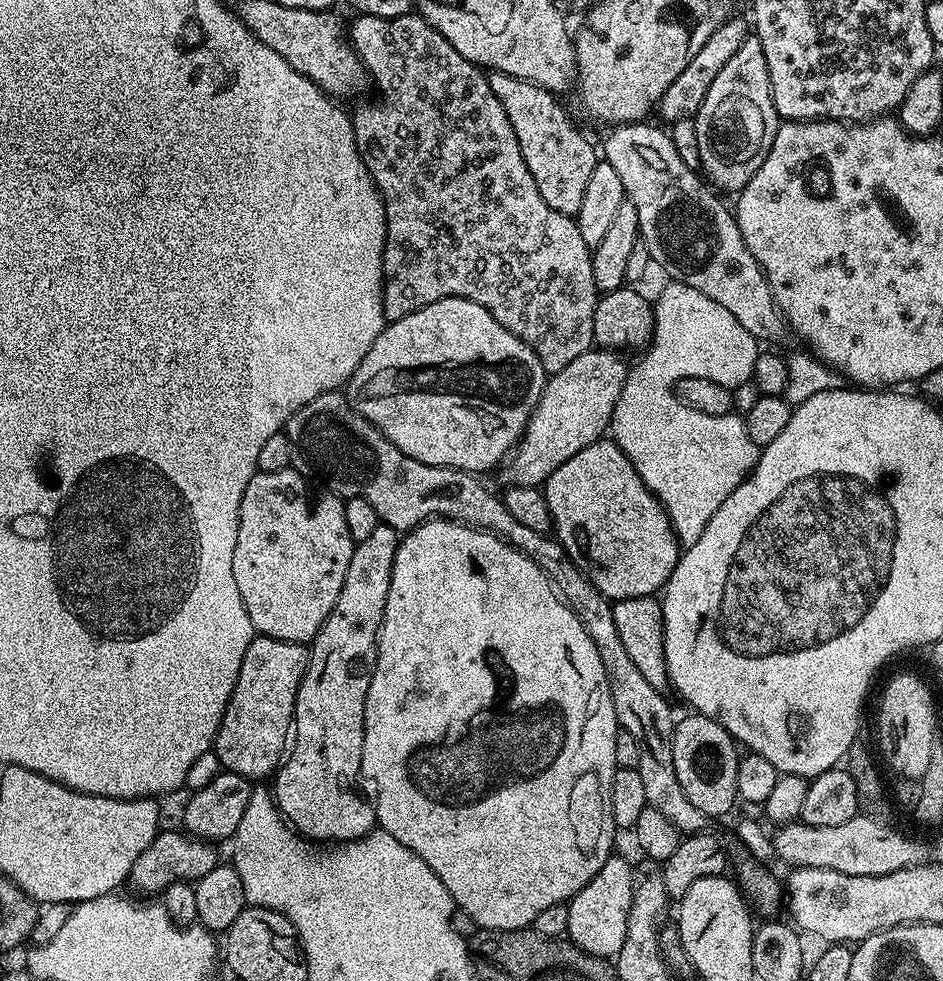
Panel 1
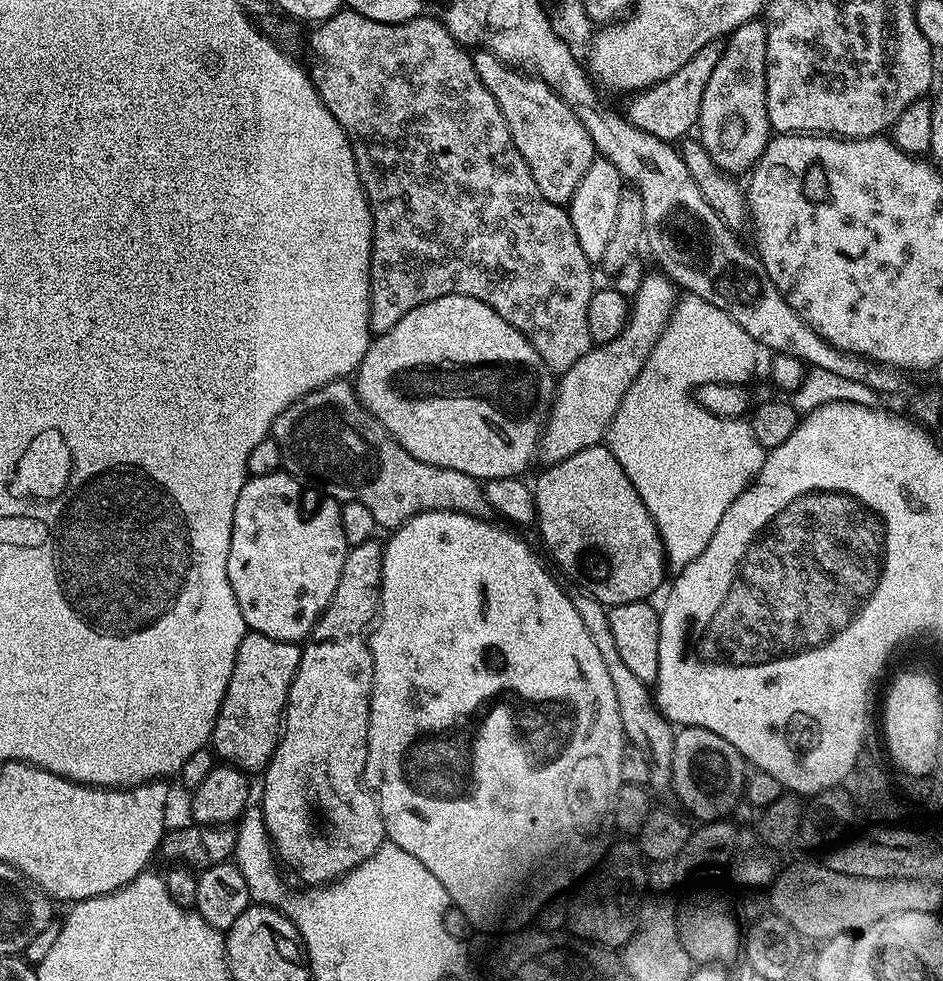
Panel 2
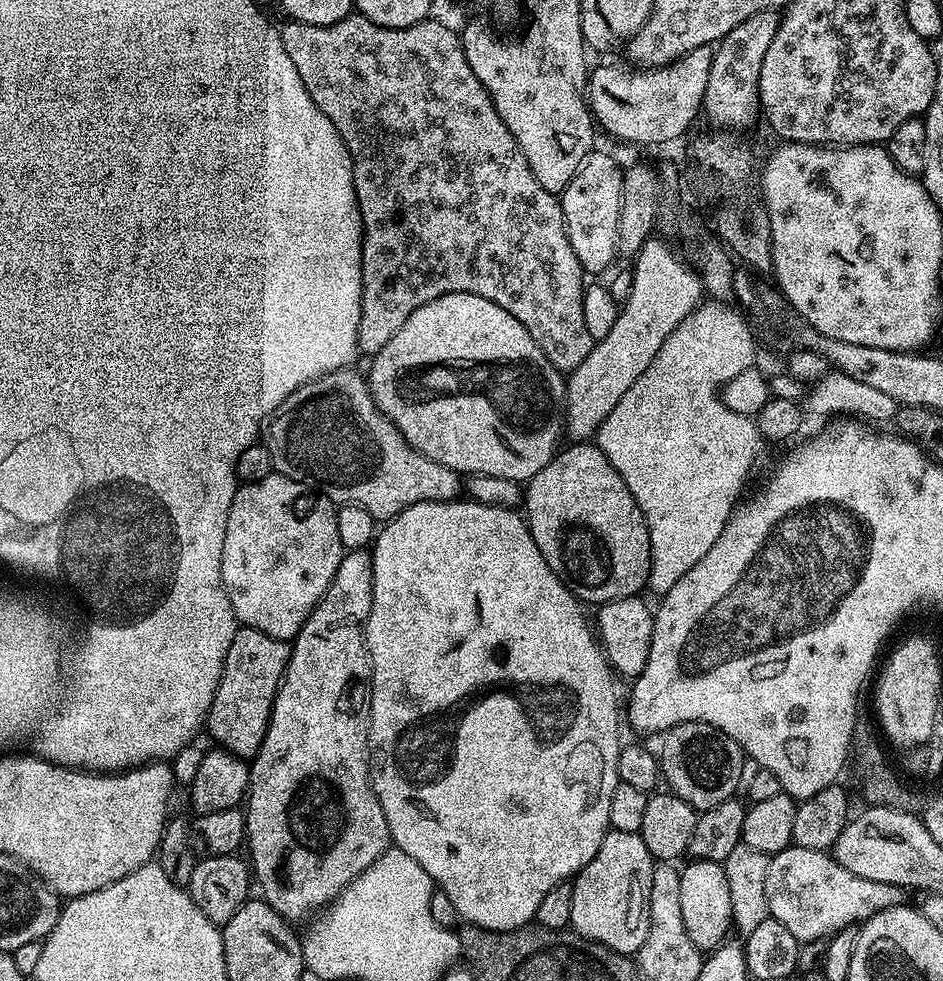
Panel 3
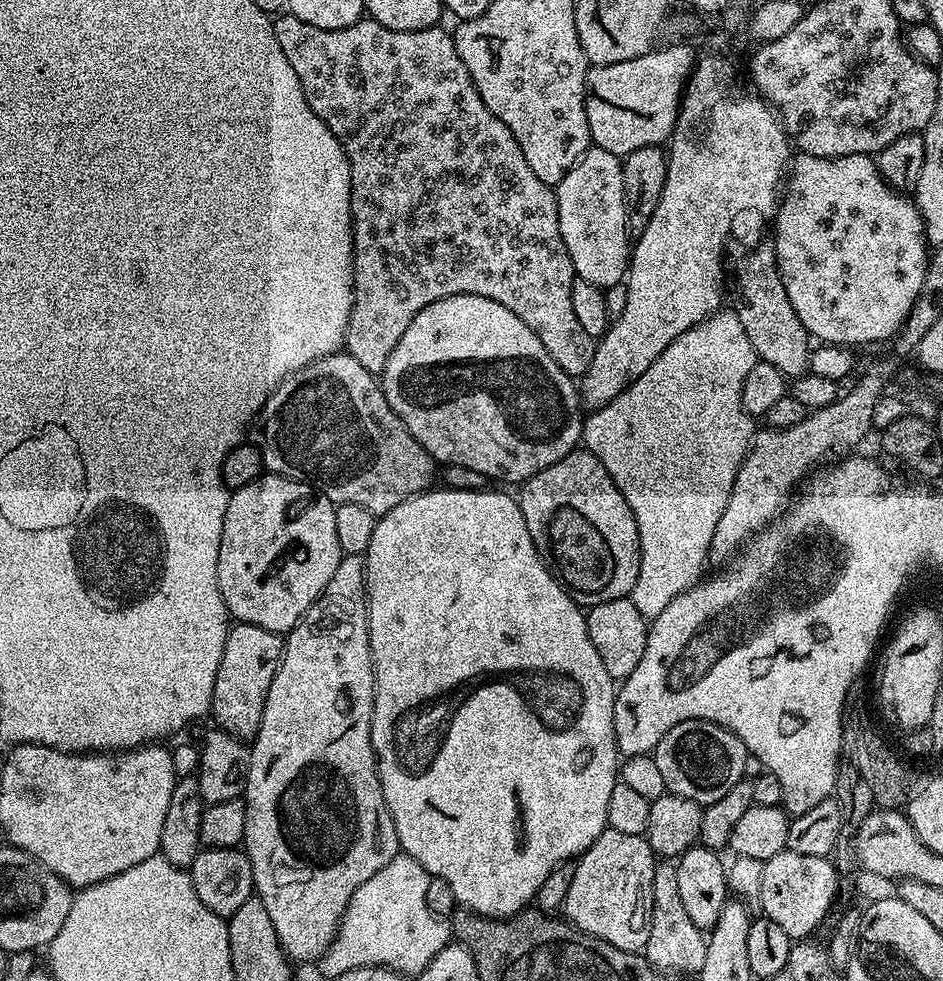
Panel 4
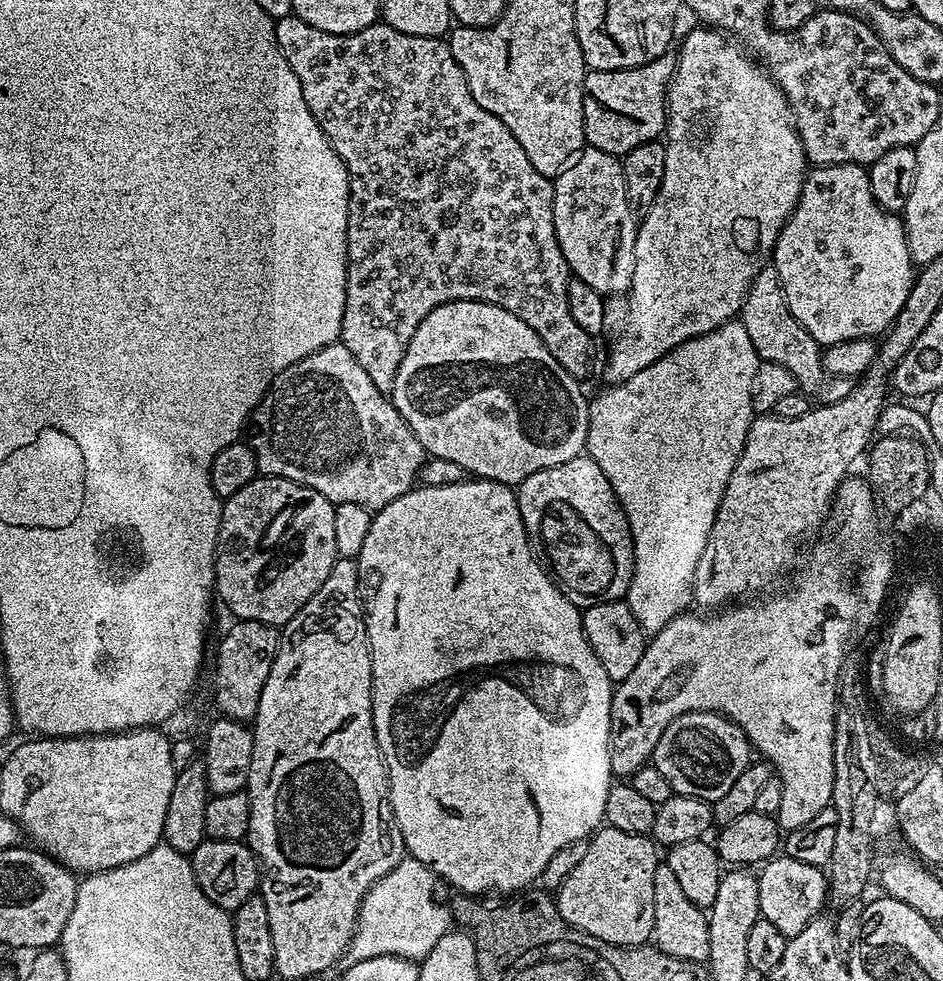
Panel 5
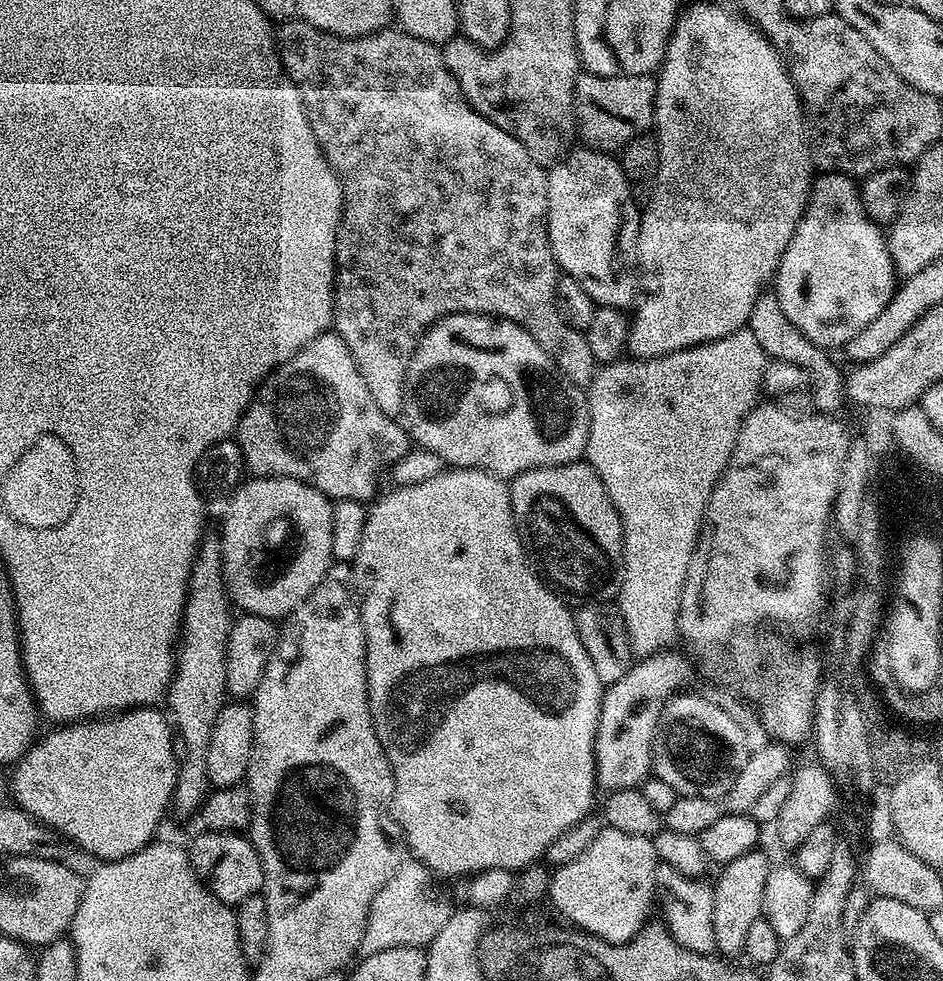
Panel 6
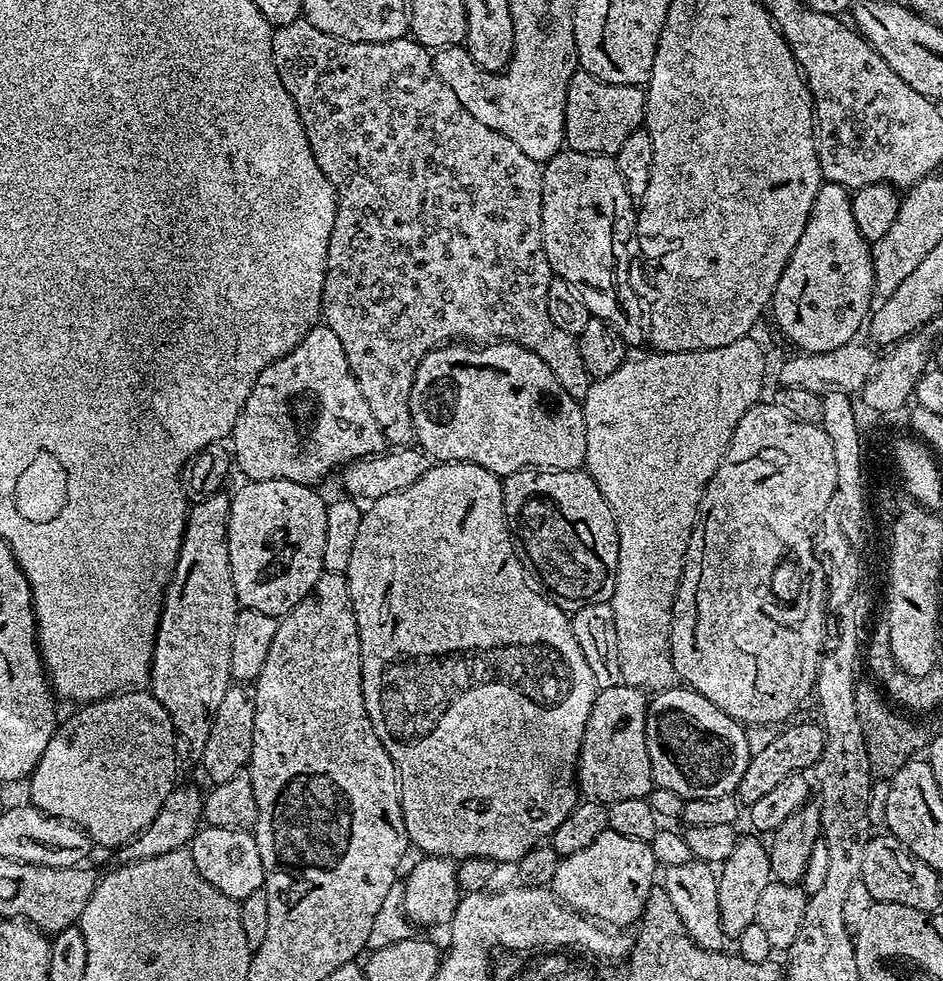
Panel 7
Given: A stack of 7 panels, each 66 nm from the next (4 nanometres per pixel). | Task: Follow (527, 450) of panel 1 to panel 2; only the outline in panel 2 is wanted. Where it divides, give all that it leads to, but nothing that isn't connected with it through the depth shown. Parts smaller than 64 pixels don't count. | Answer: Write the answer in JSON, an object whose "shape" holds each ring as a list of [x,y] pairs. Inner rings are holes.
{"shape":[[[645,275],[642,286],[631,301],[628,325],[613,340],[595,345],[582,354],[582,358],[578,358],[578,362],[559,377],[554,388],[552,410],[540,436],[538,460],[541,465],[562,462],[570,458],[570,454],[578,454],[578,450],[586,450],[607,437],[610,422],[614,414],[618,414],[618,406],[622,406],[626,390],[630,390],[634,378],[638,378],[642,366],[646,366],[646,358],[650,358],[654,342],[658,342],[676,308],[677,285],[667,275],[659,275]]]}

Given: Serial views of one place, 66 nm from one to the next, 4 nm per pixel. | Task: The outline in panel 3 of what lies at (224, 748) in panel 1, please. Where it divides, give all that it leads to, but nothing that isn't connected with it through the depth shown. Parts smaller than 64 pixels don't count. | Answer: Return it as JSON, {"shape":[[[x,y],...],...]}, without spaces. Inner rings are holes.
{"shape":[[[237,627],[234,642],[230,642],[230,650],[226,650],[222,678],[206,721],[206,732],[216,739],[219,747],[245,758],[258,754],[291,653],[289,641],[270,638],[270,634],[262,634],[262,630]]]}

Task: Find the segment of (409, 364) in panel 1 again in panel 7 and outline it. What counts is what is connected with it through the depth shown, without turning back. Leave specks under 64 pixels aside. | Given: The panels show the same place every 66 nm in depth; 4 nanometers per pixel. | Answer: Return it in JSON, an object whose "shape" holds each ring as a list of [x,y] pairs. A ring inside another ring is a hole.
{"shape":[[[511,340],[484,342],[479,346],[473,346],[468,342],[445,342],[427,352],[414,374],[414,386],[410,390],[410,414],[412,415],[412,425],[416,431],[415,443],[436,462],[477,464],[501,478],[520,472],[523,468],[537,470],[580,470],[584,468],[586,426],[584,425],[584,410],[581,401],[566,394],[566,386],[562,386],[562,382],[558,382],[554,370],[550,370],[550,366],[546,366],[546,362],[542,362],[542,358],[538,358],[536,352],[531,352],[529,348],[524,348],[521,344],[514,344]]]}

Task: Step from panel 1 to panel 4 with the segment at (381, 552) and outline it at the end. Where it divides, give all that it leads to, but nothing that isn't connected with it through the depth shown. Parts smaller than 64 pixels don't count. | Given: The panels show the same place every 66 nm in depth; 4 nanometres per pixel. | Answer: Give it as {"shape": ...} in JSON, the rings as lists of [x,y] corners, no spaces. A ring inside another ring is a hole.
{"shape":[[[341,555],[338,562],[338,570],[334,570],[334,575],[330,578],[330,582],[326,582],[326,590],[315,600],[310,606],[310,610],[306,610],[306,614],[287,633],[284,640],[284,652],[280,655],[280,669],[274,674],[274,682],[270,682],[270,694],[266,694],[266,706],[262,710],[262,722],[258,726],[256,735],[250,744],[248,754],[248,773],[246,774],[246,782],[244,783],[244,791],[242,799],[246,806],[246,834],[244,835],[244,843],[242,845],[243,852],[248,856],[249,862],[252,863],[252,882],[254,885],[255,895],[262,902],[262,906],[266,906],[266,914],[270,914],[270,922],[274,922],[274,930],[278,934],[278,942],[282,946],[282,950],[288,956],[289,961],[296,960],[312,960],[319,961],[324,955],[324,951],[330,946],[332,939],[336,937],[336,929],[340,926],[340,919],[344,916],[346,906],[350,902],[350,898],[354,894],[354,890],[358,890],[358,886],[362,886],[362,882],[366,882],[366,878],[374,878],[374,874],[378,874],[378,870],[382,870],[382,866],[386,866],[386,862],[390,862],[400,852],[400,843],[398,842],[398,834],[394,830],[394,818],[390,818],[390,810],[386,806],[386,798],[382,794],[382,786],[380,785],[380,775],[376,769],[376,751],[372,749],[372,707],[374,706],[374,674],[372,673],[372,651],[370,650],[370,638],[368,637],[368,605],[364,594],[364,557],[363,556],[346,556]]]}

